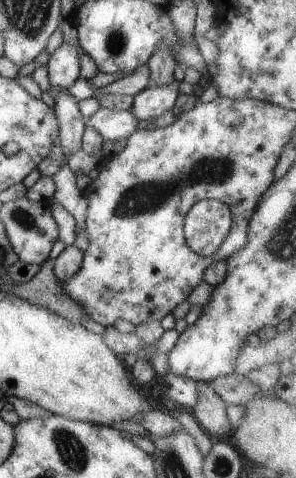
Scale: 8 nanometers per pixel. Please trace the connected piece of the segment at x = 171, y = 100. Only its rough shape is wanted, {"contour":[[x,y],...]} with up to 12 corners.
{"contour":[[174,80],[144,88],[130,111],[141,120],[155,120],[171,110],[179,96]]}

